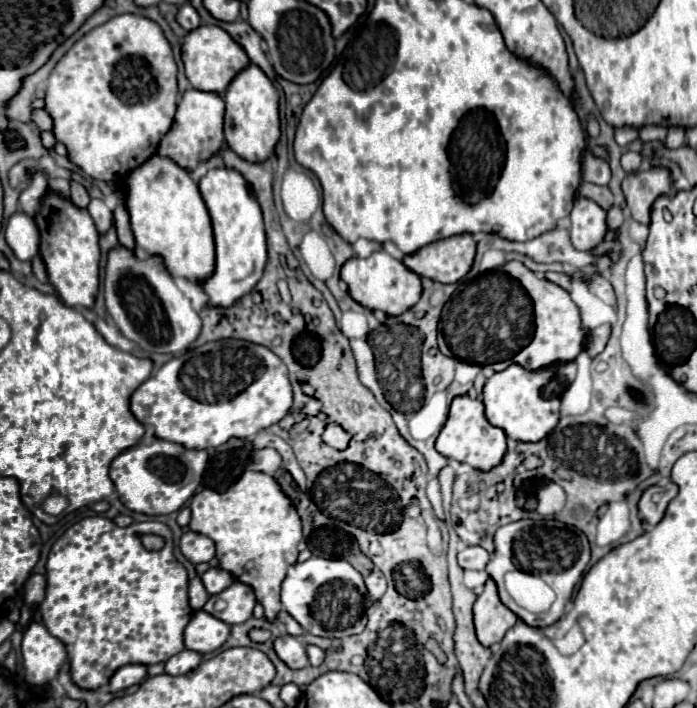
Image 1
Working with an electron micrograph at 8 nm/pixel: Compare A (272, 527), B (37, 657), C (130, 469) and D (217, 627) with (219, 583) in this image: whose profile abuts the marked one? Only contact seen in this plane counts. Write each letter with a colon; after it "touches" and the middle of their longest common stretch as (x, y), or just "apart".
A: touches (228, 571)
B: apart
C: apart
D: apart

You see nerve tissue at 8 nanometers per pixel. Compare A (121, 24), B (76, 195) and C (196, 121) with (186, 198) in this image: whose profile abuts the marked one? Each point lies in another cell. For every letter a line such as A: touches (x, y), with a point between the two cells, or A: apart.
A: touches (140, 164)
B: apart
C: touches (173, 162)

